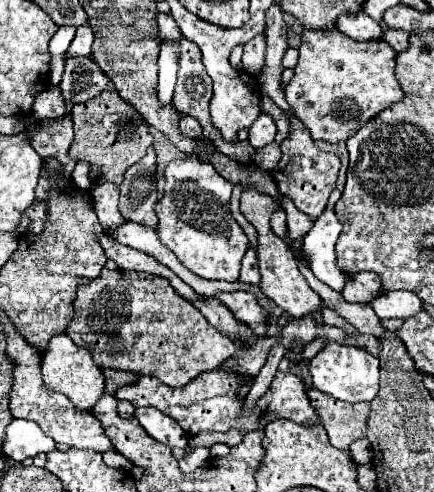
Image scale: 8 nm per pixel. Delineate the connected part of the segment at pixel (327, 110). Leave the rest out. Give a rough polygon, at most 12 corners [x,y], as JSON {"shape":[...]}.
{"shape":[[303,27],[287,103],[347,141],[403,97],[397,53]]}

